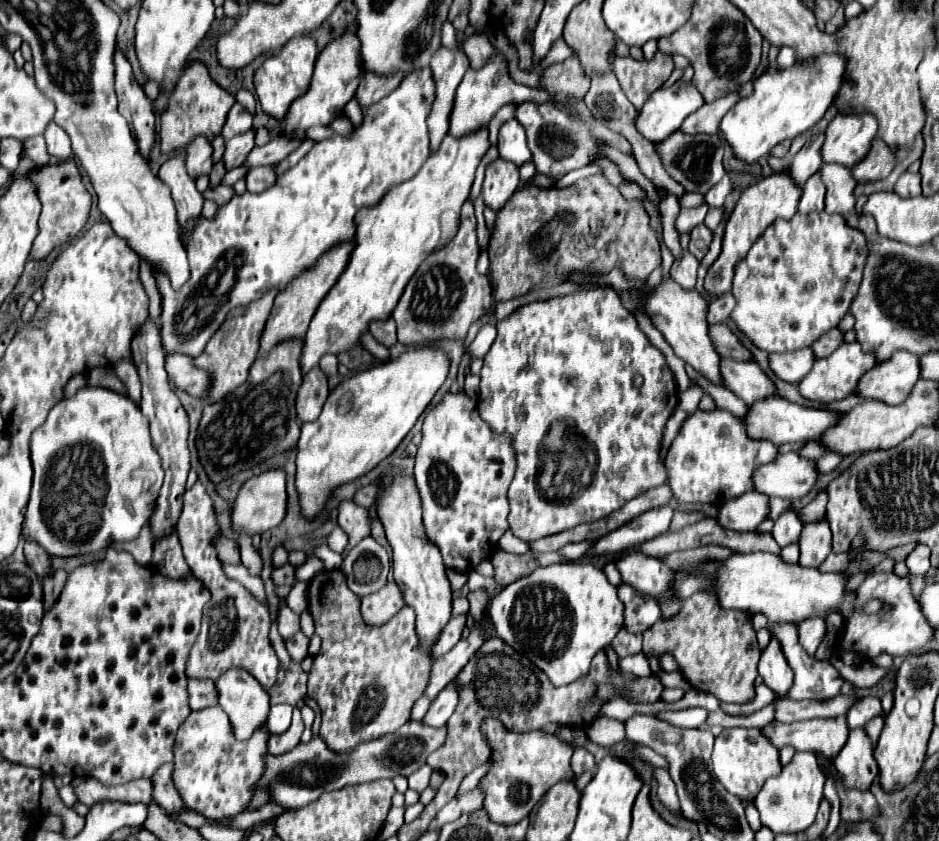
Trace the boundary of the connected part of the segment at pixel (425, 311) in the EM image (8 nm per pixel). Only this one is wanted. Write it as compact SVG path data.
M473 199L465 201L461 207L461 227L457 235L441 251L433 251L425 263L415 271L413 279L407 283L397 307L393 309L393 319L397 323L397 339L405 345L423 345L435 339L461 339L467 329L477 321L491 305L491 285L487 275L477 273L479 245L475 237L475 215Z

